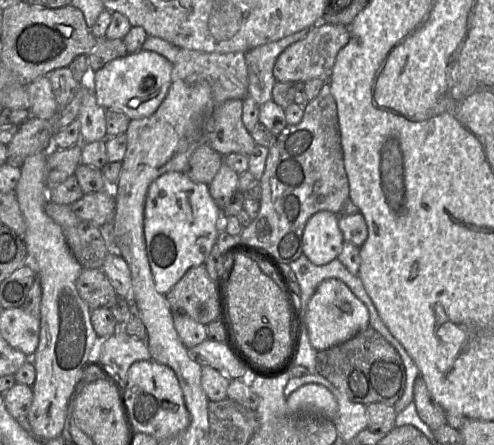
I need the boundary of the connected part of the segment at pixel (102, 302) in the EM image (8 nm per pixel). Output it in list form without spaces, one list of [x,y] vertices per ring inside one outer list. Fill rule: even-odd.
[[[83,268],[76,280],[76,287],[91,310],[110,308],[119,297],[102,269]]]

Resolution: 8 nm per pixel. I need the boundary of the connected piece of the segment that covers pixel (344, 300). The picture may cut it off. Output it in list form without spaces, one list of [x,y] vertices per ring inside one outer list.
[[[329,278],[318,285],[309,301],[306,326],[311,345],[321,351],[345,342],[369,327],[369,311],[343,281]]]

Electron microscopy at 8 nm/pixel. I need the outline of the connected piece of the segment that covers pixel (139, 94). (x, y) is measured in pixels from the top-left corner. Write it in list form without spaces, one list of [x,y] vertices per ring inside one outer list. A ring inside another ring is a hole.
[[[139,50],[91,72],[87,81],[90,81],[98,105],[121,111],[130,120],[138,120],[151,116],[158,109],[171,85],[172,69],[173,63],[158,53]]]

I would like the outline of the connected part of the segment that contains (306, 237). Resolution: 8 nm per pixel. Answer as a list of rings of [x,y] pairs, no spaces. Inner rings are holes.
[[[319,211],[307,221],[303,237],[303,254],[315,265],[326,265],[339,255],[343,233],[338,224],[339,216],[330,211]]]

